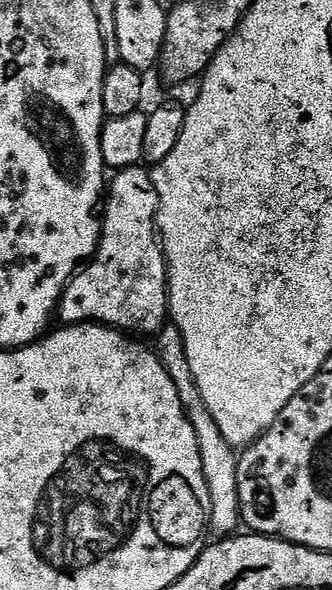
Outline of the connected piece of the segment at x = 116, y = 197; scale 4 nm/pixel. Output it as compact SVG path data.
M143 167L121 168L115 173L116 176L111 177L110 183L106 188L106 199L102 204L102 223L100 225L100 244L96 248L96 255L91 260L87 261L77 271L76 275L68 281L67 288L64 289L62 298L60 299L60 307L58 309L58 320L61 325L67 326L70 324L107 324L110 328L118 328L128 334L140 334L136 332L152 332L151 334L159 333L169 319L168 311L168 264L164 260L164 250L160 243L158 229L156 226L156 211L158 210L158 194L154 190L154 182L151 175L147 171L143 172Z

